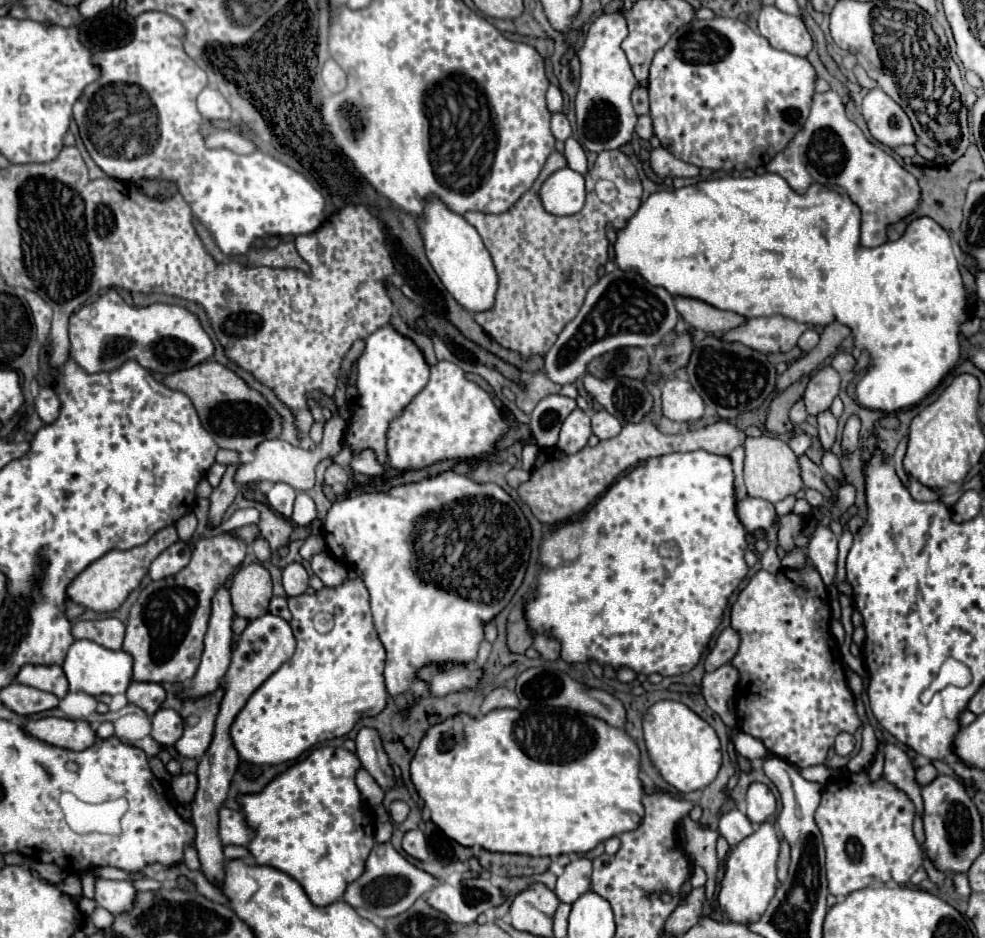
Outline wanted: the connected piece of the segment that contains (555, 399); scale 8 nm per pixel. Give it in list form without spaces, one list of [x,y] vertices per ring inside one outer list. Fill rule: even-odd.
[[[561,394],[545,396],[529,416],[529,430],[537,446],[541,448],[555,446],[559,440],[561,424],[575,408],[577,404],[573,398],[567,398]]]

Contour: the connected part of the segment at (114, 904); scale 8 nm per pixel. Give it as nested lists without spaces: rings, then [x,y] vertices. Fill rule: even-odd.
[[[97,878],[95,882],[95,900],[99,906],[109,910],[113,916],[119,916],[133,908],[135,902],[135,886],[127,880],[105,880]]]

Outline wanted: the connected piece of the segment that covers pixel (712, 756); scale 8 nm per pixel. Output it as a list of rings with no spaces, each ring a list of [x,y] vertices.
[[[655,702],[643,716],[647,752],[661,776],[679,792],[693,792],[709,786],[721,766],[721,746],[715,730],[683,702]]]

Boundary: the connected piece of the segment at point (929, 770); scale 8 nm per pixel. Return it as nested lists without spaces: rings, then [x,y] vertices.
[[[927,762],[927,764],[923,764],[923,766],[917,768],[917,782],[921,786],[925,786],[927,782],[931,782],[931,778],[935,778],[935,776],[937,776],[937,770],[931,766],[931,762]]]

